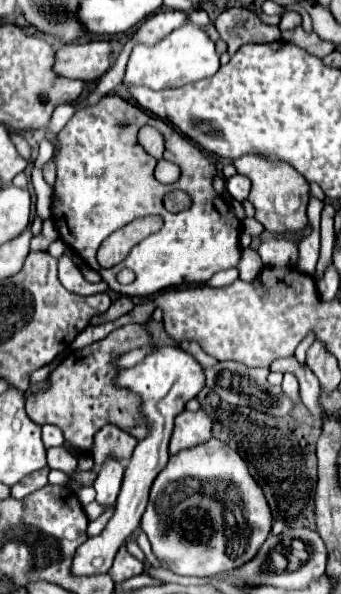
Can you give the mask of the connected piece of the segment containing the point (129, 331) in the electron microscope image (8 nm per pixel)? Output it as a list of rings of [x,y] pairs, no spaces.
[[[124,325],[112,331],[106,339],[92,343],[84,349],[70,353],[52,373],[50,373],[50,389],[40,395],[30,395],[26,401],[26,413],[36,423],[50,423],[62,429],[64,441],[70,443],[78,455],[92,455],[94,435],[104,425],[116,425],[122,431],[130,433],[136,439],[146,437],[146,423],[138,411],[138,399],[128,391],[118,391],[114,387],[114,377],[118,373],[112,367],[112,359],[136,349],[140,345],[148,345],[150,335],[144,325]]]

